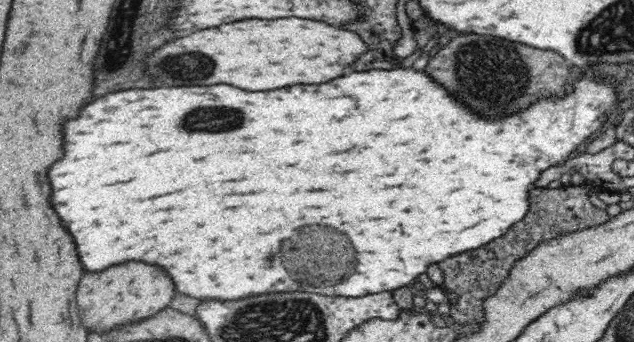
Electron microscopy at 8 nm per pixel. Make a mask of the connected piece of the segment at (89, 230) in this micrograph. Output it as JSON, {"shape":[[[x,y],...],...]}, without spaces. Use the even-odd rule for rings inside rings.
{"shape":[[[396,68],[396,70],[368,70],[368,72],[352,72],[348,76],[336,78],[332,82],[320,84],[320,86],[286,86],[280,90],[268,90],[268,92],[248,92],[248,90],[238,90],[234,86],[172,86],[172,88],[152,88],[152,90],[120,90],[120,92],[110,92],[106,96],[100,96],[96,100],[92,100],[88,106],[84,106],[84,110],[80,110],[80,114],[68,122],[64,122],[64,156],[52,164],[52,170],[48,170],[48,180],[52,186],[52,196],[50,202],[54,204],[56,214],[62,220],[62,226],[68,226],[68,232],[72,234],[74,242],[76,242],[76,250],[78,256],[82,260],[82,266],[86,272],[102,272],[114,264],[122,264],[122,262],[148,262],[148,264],[156,264],[160,268],[164,268],[170,278],[174,280],[174,286],[178,292],[190,296],[190,298],[212,298],[212,300],[240,300],[240,298],[250,298],[256,294],[274,294],[274,292],[314,292],[314,294],[324,294],[324,296],[342,296],[342,297],[362,297],[367,294],[376,294],[382,291],[398,290],[400,286],[407,287],[410,282],[420,276],[422,272],[426,272],[426,268],[430,264],[436,264],[448,256],[454,254],[464,254],[472,250],[478,250],[481,246],[487,245],[488,242],[495,238],[501,237],[510,229],[510,226],[515,225],[518,221],[522,221],[528,212],[528,190],[534,184],[534,180],[538,180],[540,172],[558,164],[560,160],[564,160],[572,150],[576,150],[582,142],[589,136],[592,136],[596,130],[602,128],[602,124],[608,120],[606,114],[610,114],[615,110],[616,95],[610,82],[602,80],[596,82],[596,76],[590,78],[582,78],[574,84],[574,92],[568,94],[566,98],[556,98],[556,100],[540,100],[536,104],[532,104],[530,108],[526,108],[520,114],[508,116],[504,120],[484,120],[478,114],[472,114],[470,110],[466,110],[464,104],[456,102],[456,98],[452,98],[442,86],[438,86],[434,80],[430,80],[424,72],[416,72],[412,68]],[[320,246],[328,246],[328,254],[320,254]]]}

